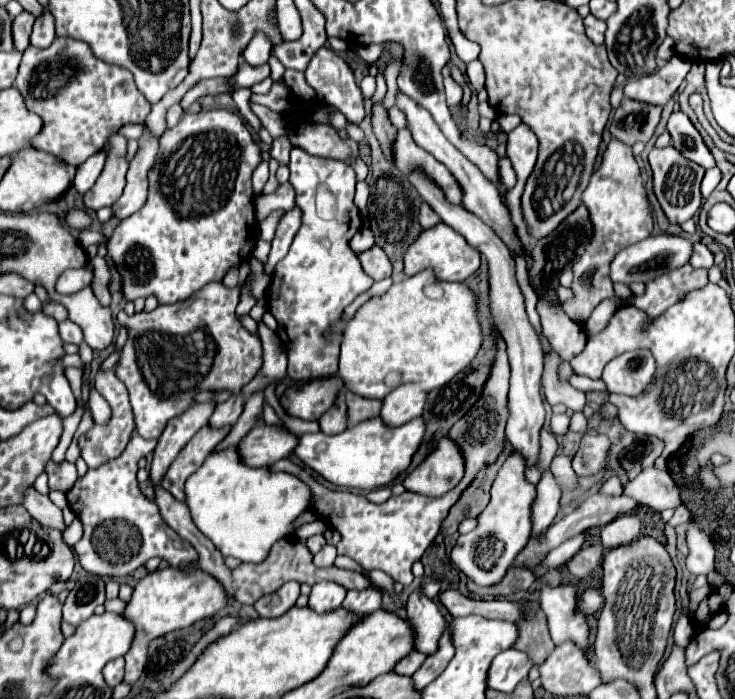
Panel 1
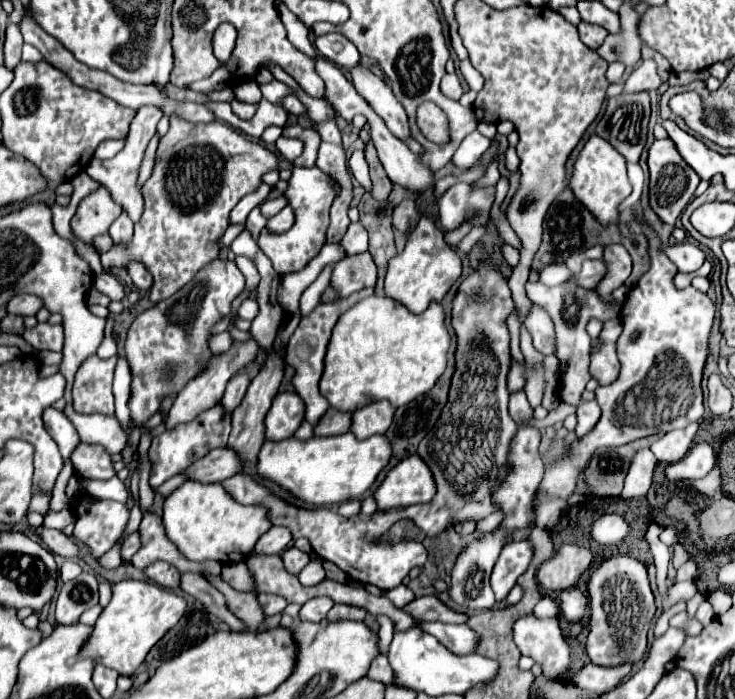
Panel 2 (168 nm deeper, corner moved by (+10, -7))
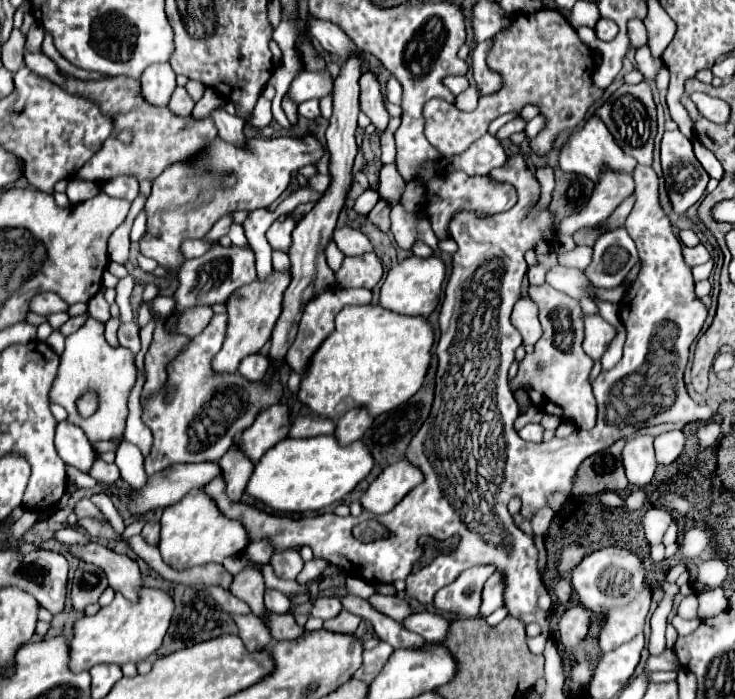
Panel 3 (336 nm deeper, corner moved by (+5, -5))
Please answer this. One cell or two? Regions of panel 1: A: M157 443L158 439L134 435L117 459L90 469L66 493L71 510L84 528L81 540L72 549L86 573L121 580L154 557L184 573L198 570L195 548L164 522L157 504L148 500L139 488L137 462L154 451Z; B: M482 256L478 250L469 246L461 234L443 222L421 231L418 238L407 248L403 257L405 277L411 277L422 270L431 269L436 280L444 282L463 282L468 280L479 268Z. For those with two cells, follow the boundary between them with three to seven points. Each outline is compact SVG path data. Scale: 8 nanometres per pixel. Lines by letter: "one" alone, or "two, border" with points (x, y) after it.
A: one
B: one

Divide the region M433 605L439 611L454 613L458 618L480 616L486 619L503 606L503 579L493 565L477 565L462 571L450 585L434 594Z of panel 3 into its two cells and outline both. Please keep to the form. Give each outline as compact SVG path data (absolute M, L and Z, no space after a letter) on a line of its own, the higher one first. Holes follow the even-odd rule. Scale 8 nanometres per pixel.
M477 565L462 571L450 585L442 587L434 594L433 605L439 611L454 613L458 618L469 619L478 616L484 583L495 573L493 565Z
M495 573L486 580L482 588L481 602L479 604L478 616L486 619L491 613L503 606L503 579L501 573Z

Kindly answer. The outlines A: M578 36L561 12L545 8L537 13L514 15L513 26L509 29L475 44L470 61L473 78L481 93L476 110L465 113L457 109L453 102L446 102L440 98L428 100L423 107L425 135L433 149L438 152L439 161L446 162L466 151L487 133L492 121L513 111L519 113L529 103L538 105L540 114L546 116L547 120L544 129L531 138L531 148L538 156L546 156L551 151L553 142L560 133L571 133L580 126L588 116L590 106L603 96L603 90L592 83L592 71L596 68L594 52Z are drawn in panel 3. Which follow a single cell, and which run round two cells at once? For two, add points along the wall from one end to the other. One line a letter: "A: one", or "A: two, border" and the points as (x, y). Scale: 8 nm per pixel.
A: two, border (493, 38), (486, 63), (501, 77), (502, 84), (493, 93), (481, 94)

